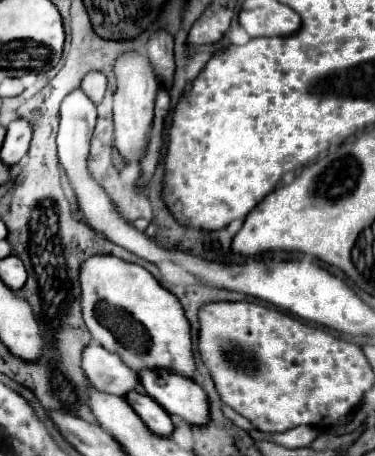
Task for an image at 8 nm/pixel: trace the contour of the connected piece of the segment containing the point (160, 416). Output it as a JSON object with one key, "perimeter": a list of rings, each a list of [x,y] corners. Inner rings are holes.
{"perimeter":[[[129,391],[125,395],[125,401],[133,407],[133,411],[141,417],[141,421],[155,433],[161,437],[169,437],[173,433],[173,423],[169,419],[169,413],[157,405],[157,401],[153,401],[151,397],[147,397],[145,393],[137,393],[137,391]]]}

